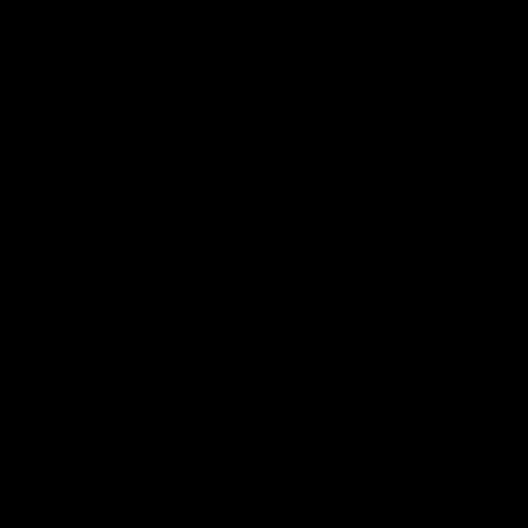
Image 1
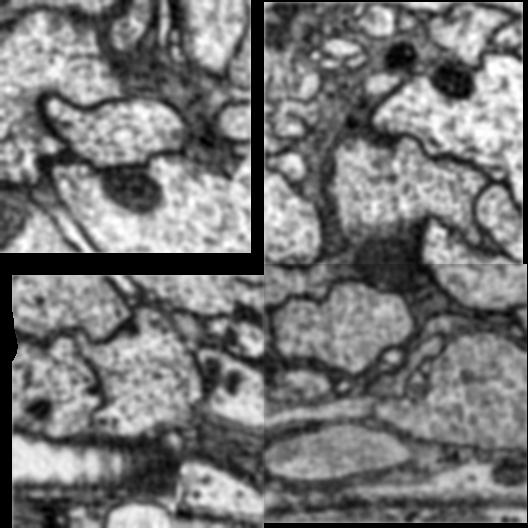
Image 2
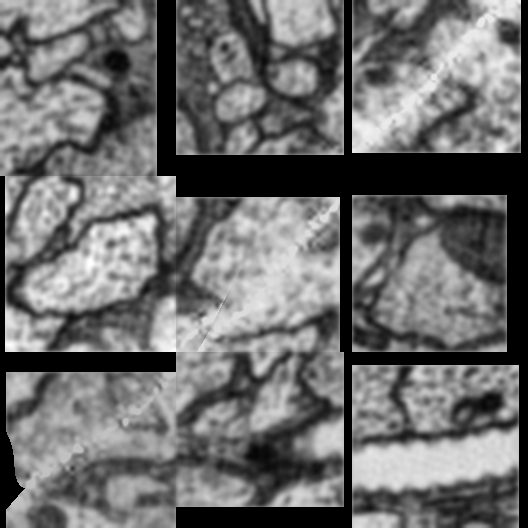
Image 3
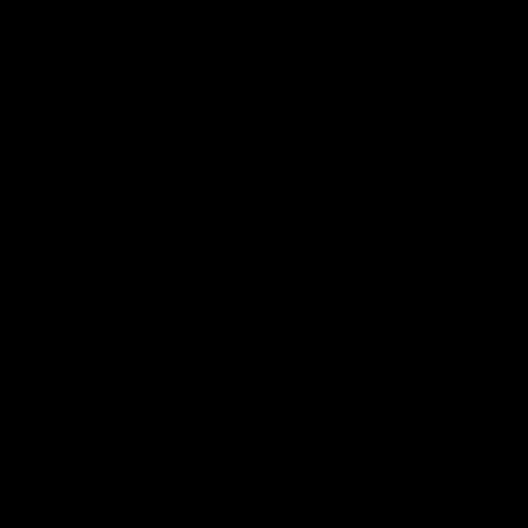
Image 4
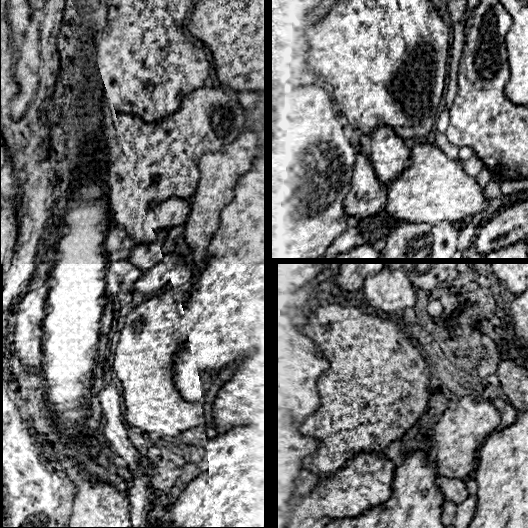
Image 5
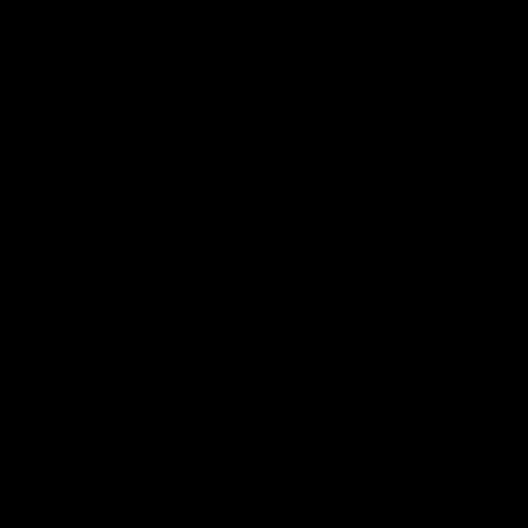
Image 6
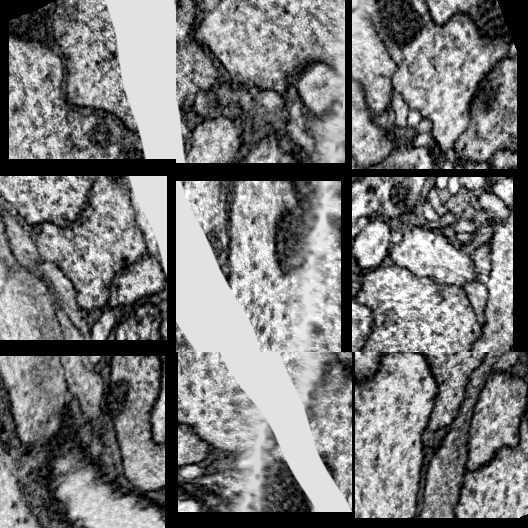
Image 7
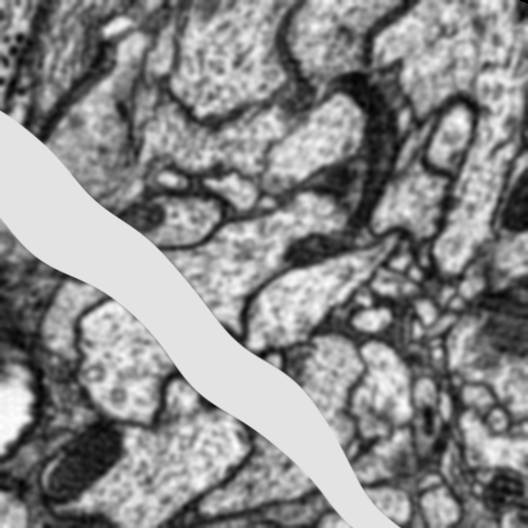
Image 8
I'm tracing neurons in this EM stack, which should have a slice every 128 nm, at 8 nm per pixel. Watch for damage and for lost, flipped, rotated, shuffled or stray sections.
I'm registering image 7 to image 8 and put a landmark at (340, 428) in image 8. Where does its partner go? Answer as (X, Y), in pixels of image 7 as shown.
(452, 327)

